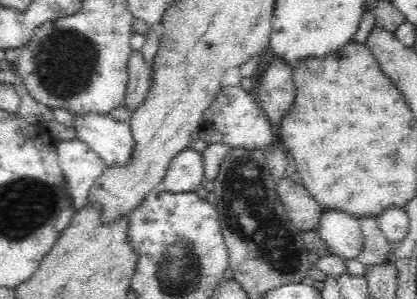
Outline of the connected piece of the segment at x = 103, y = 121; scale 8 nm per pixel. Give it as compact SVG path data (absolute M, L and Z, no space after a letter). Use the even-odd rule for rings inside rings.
M89 112L75 115L74 127L80 145L91 148L107 168L123 168L129 164L134 140L128 122Z

